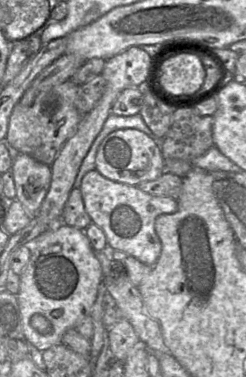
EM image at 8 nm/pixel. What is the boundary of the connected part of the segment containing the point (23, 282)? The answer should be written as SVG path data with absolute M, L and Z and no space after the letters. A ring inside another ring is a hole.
M62 224L59 228L44 232L25 246L30 249L31 257L20 275L20 291L17 299L25 340L43 352L54 345L61 344L63 334L69 329L75 329L89 315L96 300L98 287L103 281L104 274L87 235L84 230L76 227ZM34 315L43 315L46 317L52 325L52 332L43 335L36 331L31 325Z

